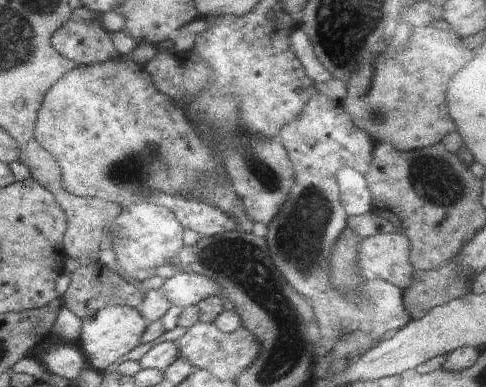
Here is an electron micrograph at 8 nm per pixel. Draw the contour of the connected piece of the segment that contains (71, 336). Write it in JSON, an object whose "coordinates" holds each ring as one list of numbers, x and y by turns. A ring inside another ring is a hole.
{"coordinates":[[65,306,59,312,59,318,53,325,52,332,49,336,41,339,25,357,35,358,38,351,49,349,52,345,79,345,81,343,82,320,71,314]]}

